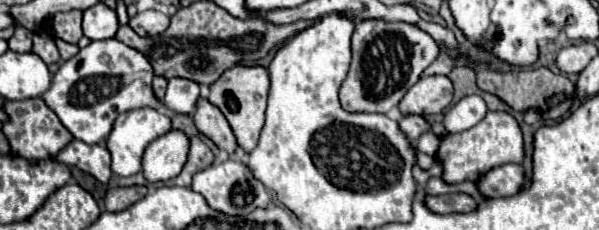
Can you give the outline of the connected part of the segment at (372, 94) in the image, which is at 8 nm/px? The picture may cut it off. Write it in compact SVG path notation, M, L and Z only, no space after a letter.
M363 19L355 27L351 45L353 61L349 75L341 85L339 99L343 109L361 113L389 113L421 79L421 73L439 57L435 39L417 25L403 21Z

